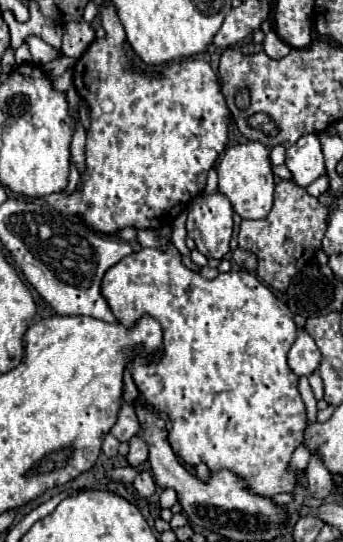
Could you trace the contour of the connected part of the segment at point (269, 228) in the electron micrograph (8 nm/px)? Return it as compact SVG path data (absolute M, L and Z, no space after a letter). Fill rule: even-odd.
M279 181L275 185L275 201L273 201L273 209L265 219L259 221L247 221L243 219L241 223L241 231L239 231L239 247L245 251L251 251L257 259L257 275L269 283L273 289L277 291L285 291L289 285L289 279L315 255L315 249L321 247L321 239L323 239L323 231L327 229L327 207L323 207L315 197L311 197L309 193L305 193L303 187L299 187L293 181Z

